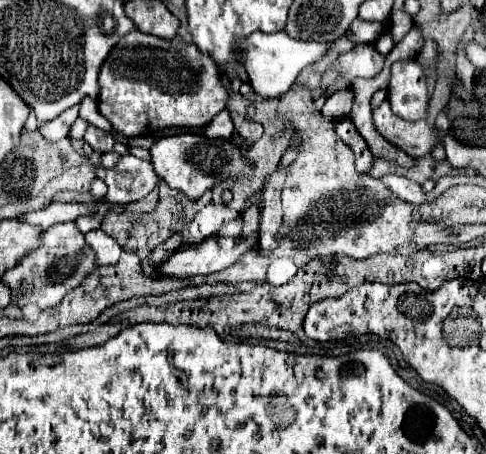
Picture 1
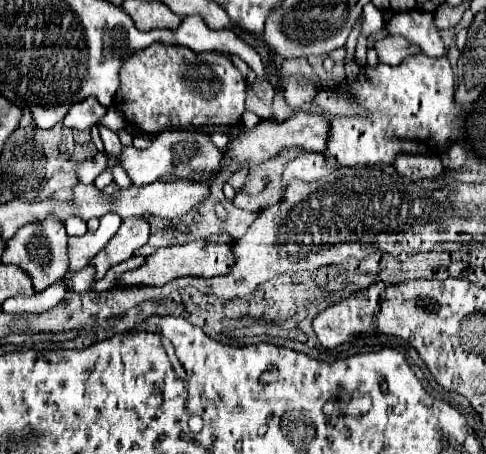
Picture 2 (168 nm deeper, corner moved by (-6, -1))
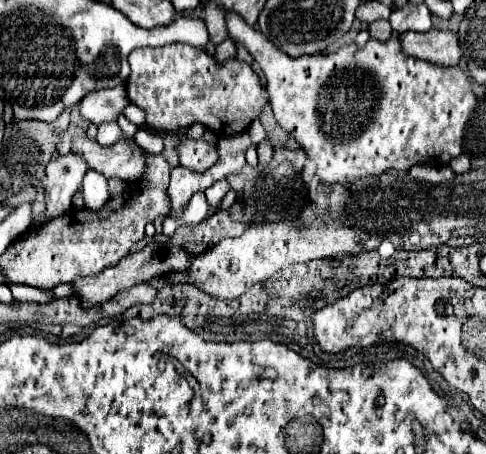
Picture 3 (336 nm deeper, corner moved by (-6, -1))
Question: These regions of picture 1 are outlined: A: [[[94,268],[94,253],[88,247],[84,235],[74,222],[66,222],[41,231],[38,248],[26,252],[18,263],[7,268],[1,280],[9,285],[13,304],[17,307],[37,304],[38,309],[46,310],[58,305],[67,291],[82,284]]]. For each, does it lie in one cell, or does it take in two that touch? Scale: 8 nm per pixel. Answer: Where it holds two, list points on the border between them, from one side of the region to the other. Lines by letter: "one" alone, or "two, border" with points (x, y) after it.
A: one

